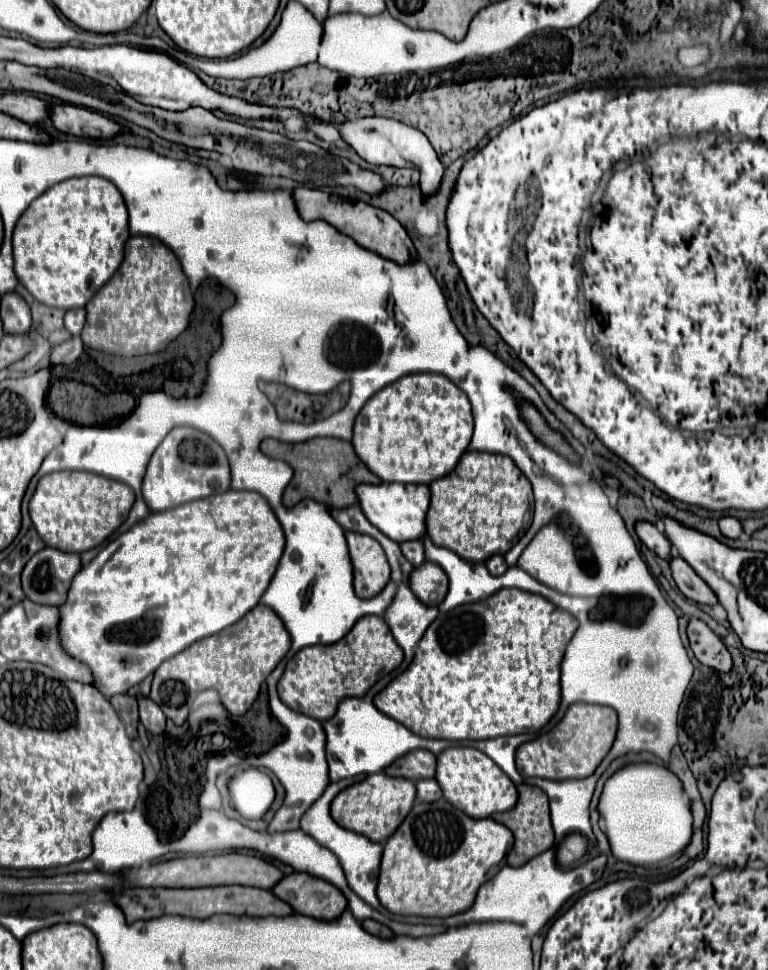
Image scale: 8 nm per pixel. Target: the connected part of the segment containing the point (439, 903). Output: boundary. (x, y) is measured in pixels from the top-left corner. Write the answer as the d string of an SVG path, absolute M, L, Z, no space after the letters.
M444 798L436 802L416 802L400 828L384 842L378 898L386 910L402 916L448 918L464 912L474 904L478 888L486 882L488 870L506 858L512 840L512 832L504 824L494 822L492 818L470 818L462 810L450 806Z

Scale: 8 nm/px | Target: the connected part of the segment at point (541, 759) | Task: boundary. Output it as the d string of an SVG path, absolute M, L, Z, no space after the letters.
M578 702L568 708L568 712L564 714L556 728L518 748L516 752L518 772L524 778L550 778L550 780L588 778L594 774L604 756L610 752L616 738L616 730L618 718L614 708Z

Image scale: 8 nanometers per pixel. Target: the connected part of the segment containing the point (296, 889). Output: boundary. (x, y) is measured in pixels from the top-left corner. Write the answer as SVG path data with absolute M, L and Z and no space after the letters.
M290 874L272 892L298 914L316 920L336 920L348 906L346 896L336 886L310 874Z

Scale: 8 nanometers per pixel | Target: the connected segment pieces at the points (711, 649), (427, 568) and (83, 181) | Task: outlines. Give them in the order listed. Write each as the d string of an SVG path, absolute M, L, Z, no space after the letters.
M692 618L688 624L688 638L694 656L704 664L718 672L732 670L732 656L720 636L716 636L702 620Z
M424 562L422 566L412 570L410 576L410 588L412 592L430 606L438 606L448 592L448 576L438 564Z
M82 176L68 178L54 184L48 192L38 196L20 216L14 228L14 270L18 280L42 304L70 310L82 308L118 270L124 258L124 244L130 238L128 212L120 190L106 178Z

